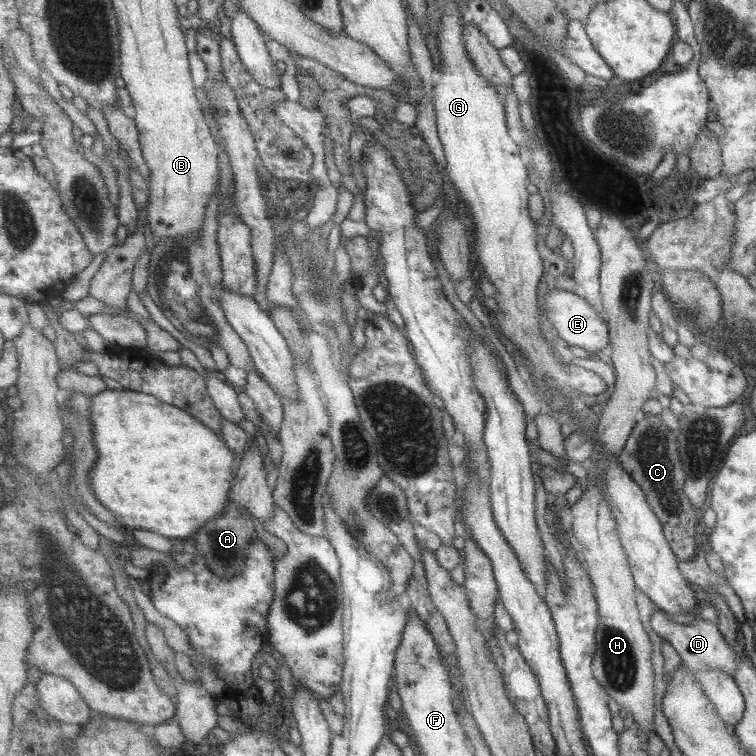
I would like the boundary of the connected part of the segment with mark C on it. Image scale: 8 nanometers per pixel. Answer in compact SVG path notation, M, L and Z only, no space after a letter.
M644 414L642 420L637 421L625 441L622 451L618 454L618 465L640 486L646 498L650 509L655 513L665 540L669 543L673 554L677 560L693 559L697 554L697 538L693 537L697 526L694 508L691 506L689 499L686 498L683 485L685 473L682 471L681 461L678 455L678 444L676 443L677 431L668 429L659 414Z

